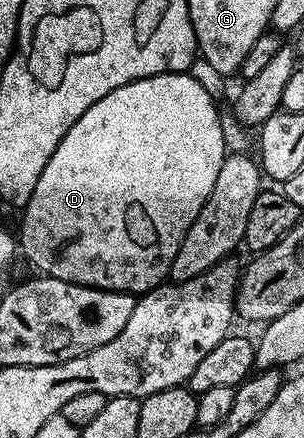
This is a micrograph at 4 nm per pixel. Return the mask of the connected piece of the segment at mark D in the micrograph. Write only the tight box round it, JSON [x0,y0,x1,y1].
[19,72,227,294]

